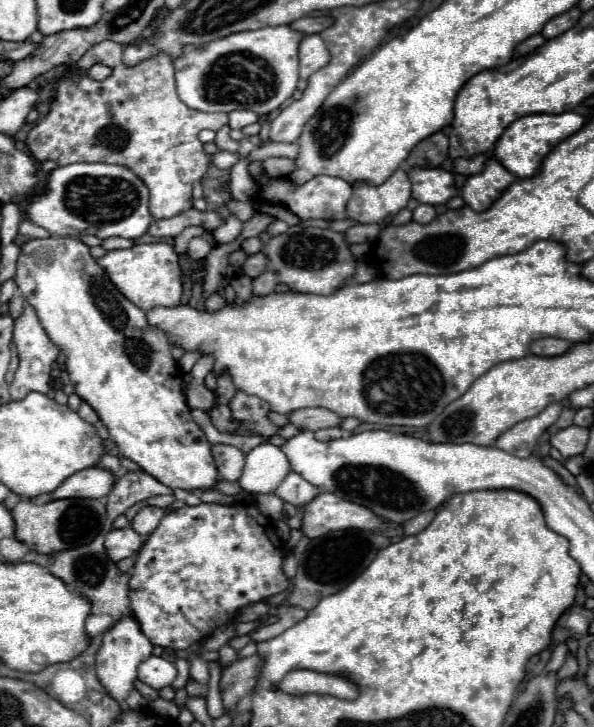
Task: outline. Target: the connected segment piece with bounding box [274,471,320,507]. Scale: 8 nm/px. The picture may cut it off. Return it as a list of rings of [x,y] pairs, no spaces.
[[[288,473],[288,477],[280,483],[280,487],[274,491],[282,501],[288,501],[296,507],[302,507],[306,503],[310,503],[318,493],[320,489],[310,485],[308,481],[304,481],[298,473]]]

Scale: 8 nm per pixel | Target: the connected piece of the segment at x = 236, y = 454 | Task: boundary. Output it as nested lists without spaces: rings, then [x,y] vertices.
[[[212,445],[212,457],[224,481],[238,481],[244,469],[244,453],[232,445]]]

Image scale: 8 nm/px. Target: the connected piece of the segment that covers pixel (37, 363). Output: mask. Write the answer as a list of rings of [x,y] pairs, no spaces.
[[[26,303],[24,305],[24,313],[16,319],[14,325],[14,343],[18,349],[18,357],[20,357],[20,365],[14,373],[14,381],[10,383],[10,397],[14,401],[24,399],[28,393],[38,391],[38,393],[48,393],[50,389],[50,367],[58,357],[58,347],[48,339],[46,331],[42,329],[34,309]]]

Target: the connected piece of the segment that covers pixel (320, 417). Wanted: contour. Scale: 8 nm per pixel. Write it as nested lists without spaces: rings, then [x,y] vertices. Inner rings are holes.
[[[316,407],[316,409],[298,409],[290,413],[290,423],[298,429],[308,429],[308,431],[318,431],[324,427],[338,427],[342,417],[336,413]]]

